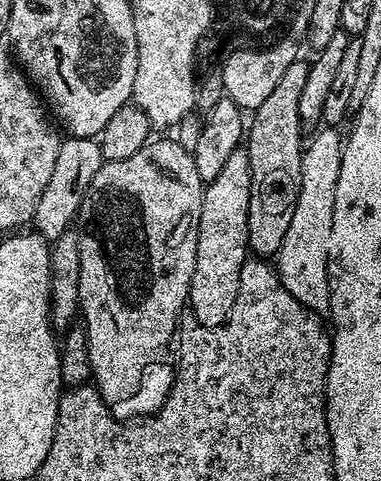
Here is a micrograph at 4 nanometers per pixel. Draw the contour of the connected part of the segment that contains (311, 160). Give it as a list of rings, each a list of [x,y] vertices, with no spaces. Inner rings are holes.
[[[323,127],[314,134],[316,137],[312,141],[310,138],[306,142],[301,159],[301,191],[297,195],[297,207],[293,207],[293,220],[289,223],[289,231],[285,231],[285,239],[277,254],[277,272],[285,291],[289,291],[289,295],[293,295],[293,299],[297,299],[297,303],[309,307],[309,311],[320,315],[330,314],[331,311],[329,279],[327,278],[327,252],[333,227],[333,203],[337,191],[337,175],[341,175],[341,159],[345,144],[341,133],[339,137],[339,132],[340,130],[335,127]]]

